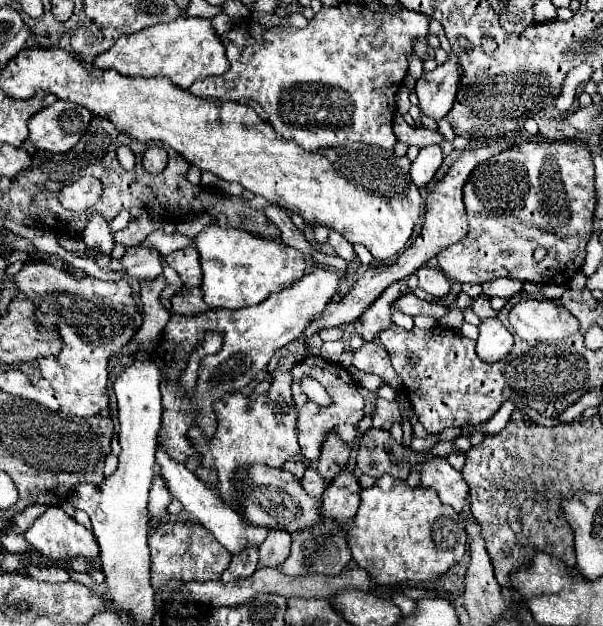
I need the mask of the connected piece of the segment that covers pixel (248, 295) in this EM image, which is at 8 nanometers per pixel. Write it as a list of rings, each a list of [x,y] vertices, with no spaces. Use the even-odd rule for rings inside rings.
[[[214,221],[196,235],[194,245],[200,251],[204,271],[202,293],[206,303],[214,309],[242,309],[256,305],[272,291],[280,291],[298,281],[306,271],[306,255],[302,251],[276,239],[252,235],[238,227],[220,227]]]

